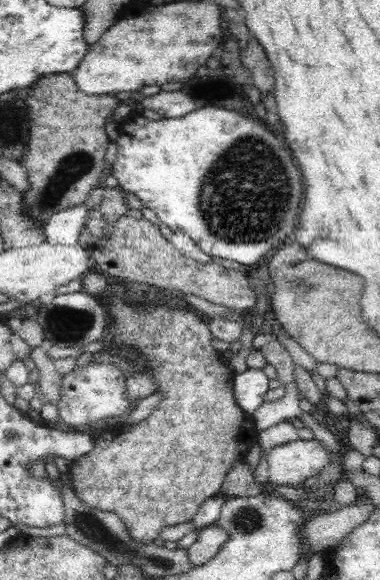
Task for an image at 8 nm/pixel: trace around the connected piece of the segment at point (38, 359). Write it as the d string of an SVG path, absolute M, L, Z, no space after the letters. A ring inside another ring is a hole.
M40 346L32 349L30 355L35 367L39 373L40 392L44 394L45 399L49 403L56 404L60 401L58 393L60 393L60 383L62 383L62 375L56 370L52 359L48 355L48 351Z

